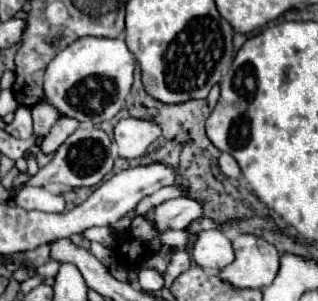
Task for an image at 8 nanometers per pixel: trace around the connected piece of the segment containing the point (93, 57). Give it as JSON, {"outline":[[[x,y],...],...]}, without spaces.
{"outline":[[[91,38],[75,40],[61,50],[45,70],[45,102],[61,116],[75,118],[83,126],[111,120],[125,104],[133,84],[135,60],[121,38]]]}

